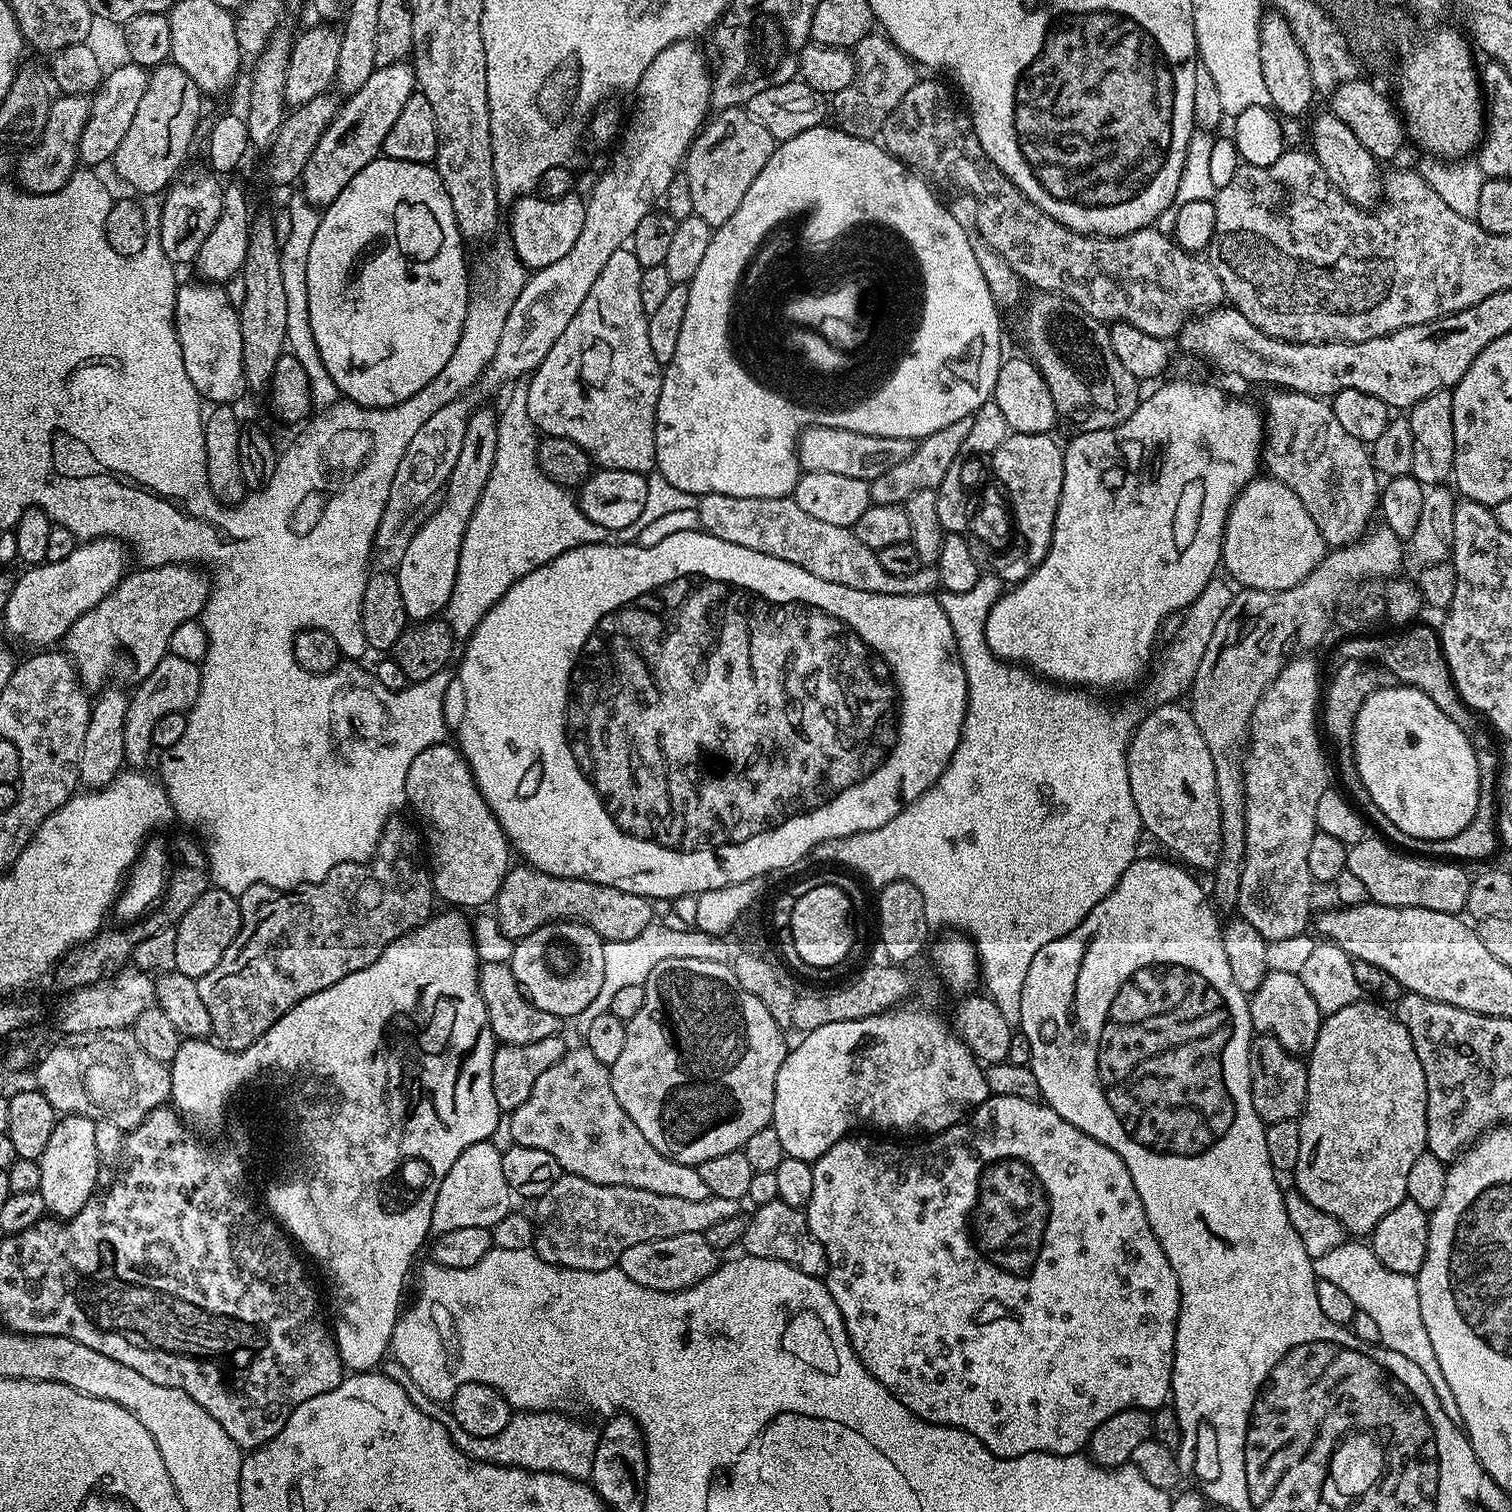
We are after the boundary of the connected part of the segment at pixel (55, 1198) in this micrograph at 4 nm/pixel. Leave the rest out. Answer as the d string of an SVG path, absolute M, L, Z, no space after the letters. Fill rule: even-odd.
M61 1115L54 1130L50 1130L50 1142L40 1155L40 1187L45 1209L61 1221L69 1220L93 1199L96 1179L100 1176L102 1157L94 1142L95 1120L85 1116Z

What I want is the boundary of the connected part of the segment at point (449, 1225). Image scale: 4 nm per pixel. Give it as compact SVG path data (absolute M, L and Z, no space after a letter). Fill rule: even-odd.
M491 1141L475 1143L458 1156L446 1178L440 1183L438 1198L431 1214L431 1233L440 1235L469 1226L491 1229L509 1215L514 1196L502 1173L503 1153Z

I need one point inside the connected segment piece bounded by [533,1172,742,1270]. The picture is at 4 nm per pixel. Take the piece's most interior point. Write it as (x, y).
(579, 1224)

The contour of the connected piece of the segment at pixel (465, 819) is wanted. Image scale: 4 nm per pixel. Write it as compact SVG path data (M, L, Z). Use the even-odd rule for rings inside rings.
M448 743L430 746L410 762L404 798L428 827L426 852L430 857L433 893L453 909L469 910L495 901L510 867L510 845L503 826L494 818L472 779L466 758L455 743Z

